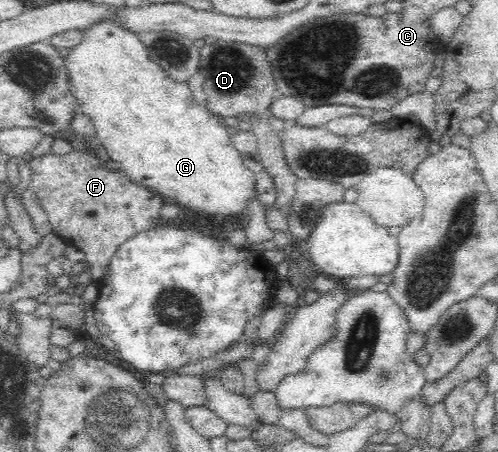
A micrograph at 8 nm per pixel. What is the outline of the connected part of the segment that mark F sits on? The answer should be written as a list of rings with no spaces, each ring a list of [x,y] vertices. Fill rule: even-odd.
[[[70,148],[64,154],[44,154],[36,157],[29,164],[32,171],[31,185],[38,195],[38,201],[48,216],[51,231],[60,236],[66,245],[72,245],[84,252],[84,262],[92,276],[93,282],[104,277],[106,268],[110,263],[116,248],[129,237],[135,236],[142,230],[151,228],[159,220],[161,207],[165,203],[162,196],[154,192],[147,185],[136,184],[124,176],[119,170],[108,168],[98,156]]]

